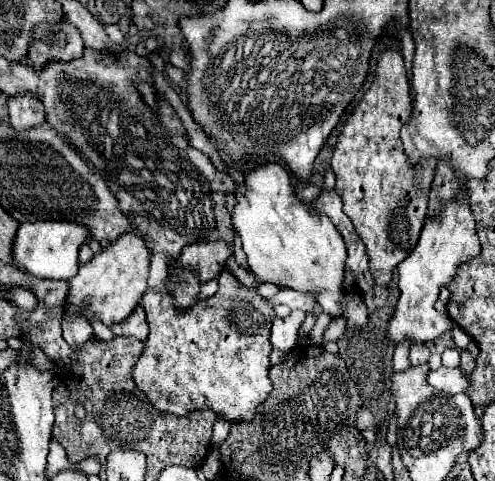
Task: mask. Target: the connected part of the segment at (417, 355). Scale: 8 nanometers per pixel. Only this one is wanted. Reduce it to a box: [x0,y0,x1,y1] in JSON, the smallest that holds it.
[409,343,429,367]

